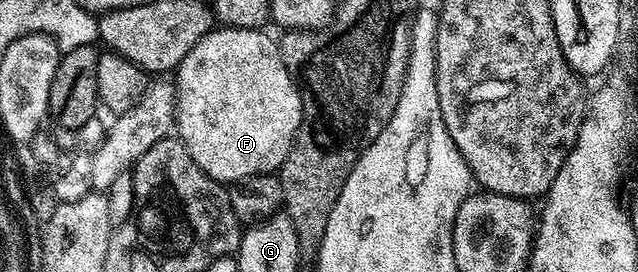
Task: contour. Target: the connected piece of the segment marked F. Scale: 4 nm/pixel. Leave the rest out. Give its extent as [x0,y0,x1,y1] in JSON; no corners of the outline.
[173,26,303,184]

